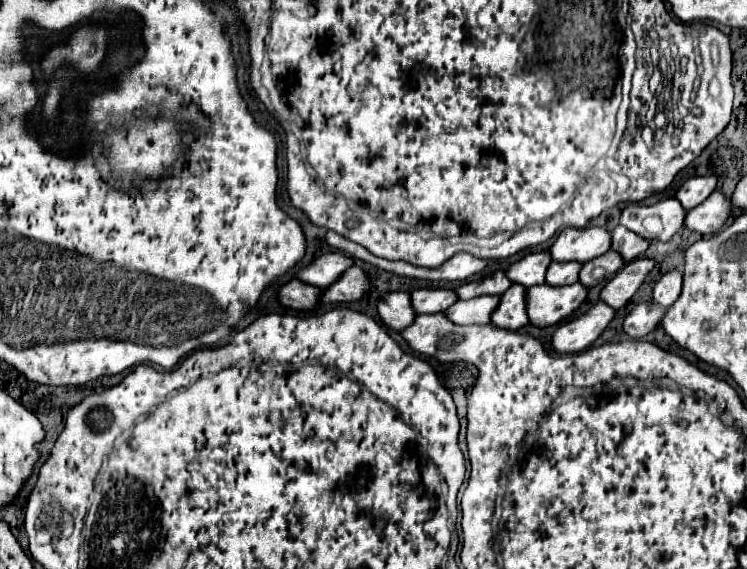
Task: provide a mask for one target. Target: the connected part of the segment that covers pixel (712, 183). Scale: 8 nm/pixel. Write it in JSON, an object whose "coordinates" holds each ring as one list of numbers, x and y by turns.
{"coordinates":[[695,176,695,178,689,178,679,188,677,198,685,206,685,210,691,210,701,202,705,202,715,188,717,188,717,176]]}

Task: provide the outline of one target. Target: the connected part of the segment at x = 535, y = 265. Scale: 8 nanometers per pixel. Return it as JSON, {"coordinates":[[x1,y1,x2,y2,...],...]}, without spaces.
{"coordinates":[[547,250,533,252,533,254,527,254,525,258,521,258,519,262,515,262,507,270,507,276,511,282,523,284,527,288,537,286,537,284,545,284,545,272,551,262,553,262,553,258]]}

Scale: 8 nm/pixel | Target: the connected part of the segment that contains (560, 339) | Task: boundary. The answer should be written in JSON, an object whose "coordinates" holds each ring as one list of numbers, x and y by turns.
{"coordinates":[[597,302,579,318,563,322,553,334,551,344,557,352,563,352,563,354,587,350,609,326,613,316,615,316,615,310,611,306,607,306,605,302]]}

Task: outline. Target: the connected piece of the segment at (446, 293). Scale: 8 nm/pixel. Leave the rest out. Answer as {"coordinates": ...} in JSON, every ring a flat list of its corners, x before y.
{"coordinates":[[433,288,433,290,413,290,411,302,417,314,435,314,443,312,457,302,457,294,447,288]]}

